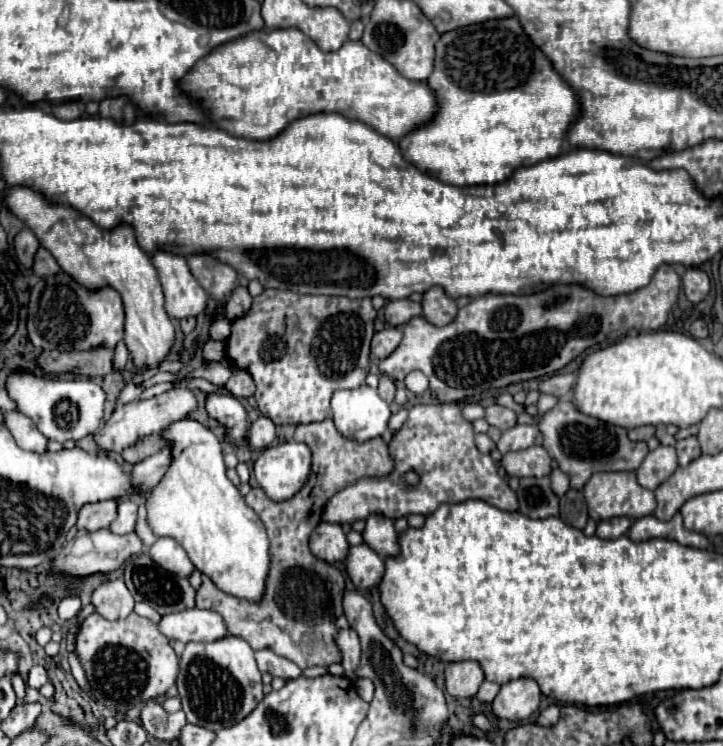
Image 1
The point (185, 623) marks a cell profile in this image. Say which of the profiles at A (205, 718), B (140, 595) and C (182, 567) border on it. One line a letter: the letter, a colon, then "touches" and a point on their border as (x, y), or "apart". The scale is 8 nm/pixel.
A: touches (205, 640)
B: touches (177, 611)
C: apart

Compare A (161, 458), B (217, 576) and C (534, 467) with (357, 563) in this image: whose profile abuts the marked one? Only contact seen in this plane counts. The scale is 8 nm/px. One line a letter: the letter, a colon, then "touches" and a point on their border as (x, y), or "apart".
A: apart
B: apart
C: apart

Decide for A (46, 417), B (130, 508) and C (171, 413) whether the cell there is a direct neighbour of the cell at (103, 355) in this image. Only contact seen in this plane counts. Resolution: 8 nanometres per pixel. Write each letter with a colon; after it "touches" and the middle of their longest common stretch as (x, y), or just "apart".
A: touches (86, 376)
B: apart
C: apart

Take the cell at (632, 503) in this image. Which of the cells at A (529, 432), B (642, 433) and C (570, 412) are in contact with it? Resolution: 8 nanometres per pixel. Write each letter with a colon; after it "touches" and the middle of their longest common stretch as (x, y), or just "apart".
A: apart
B: apart
C: touches (606, 471)

